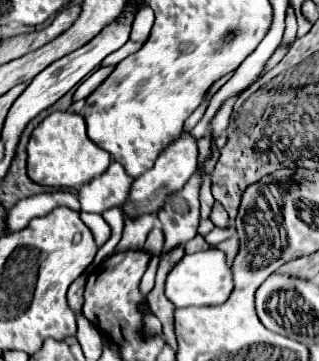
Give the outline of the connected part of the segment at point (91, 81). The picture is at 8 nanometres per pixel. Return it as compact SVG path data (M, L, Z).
M103 66L97 68L91 76L87 76L87 78L77 86L77 90L75 90L75 94L73 94L73 102L87 98L111 72L113 72L113 68L109 68L109 66L107 66L107 68L103 68Z

